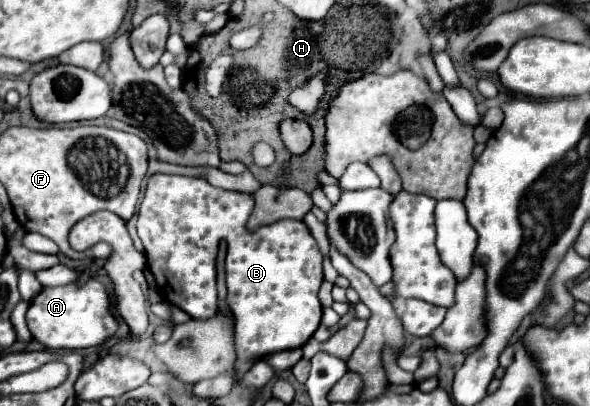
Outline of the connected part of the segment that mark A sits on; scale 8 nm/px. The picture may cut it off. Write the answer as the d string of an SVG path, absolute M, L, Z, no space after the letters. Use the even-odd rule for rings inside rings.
M89 279L81 287L77 287L77 283L69 283L63 287L43 287L43 291L29 303L27 327L31 331L31 337L47 349L95 347L109 339L119 327L119 319L109 311L109 305L111 303L107 289L93 279Z

